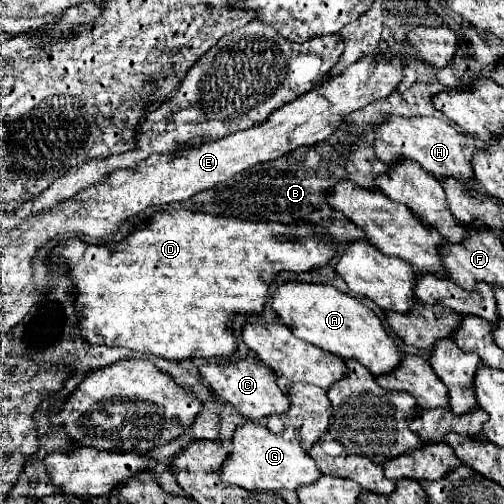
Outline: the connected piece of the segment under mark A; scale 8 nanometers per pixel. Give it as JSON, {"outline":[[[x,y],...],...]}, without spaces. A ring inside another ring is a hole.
{"outline":[[[308,283],[280,285],[274,295],[274,311],[280,317],[280,321],[294,331],[298,339],[316,345],[328,353],[334,353],[342,359],[356,359],[374,377],[388,375],[388,371],[400,367],[402,353],[384,331],[378,315],[360,299],[340,293],[330,285]]]}

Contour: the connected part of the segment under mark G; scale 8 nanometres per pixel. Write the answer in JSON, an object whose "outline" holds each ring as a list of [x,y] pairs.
{"outline":[[[248,421],[240,429],[236,429],[232,445],[234,445],[234,449],[222,467],[222,479],[224,479],[224,483],[244,487],[252,493],[300,489],[302,485],[314,483],[322,475],[320,469],[316,467],[314,459],[300,447],[298,437],[292,427],[288,427],[280,435],[274,435],[266,427],[262,427],[254,421]]]}

